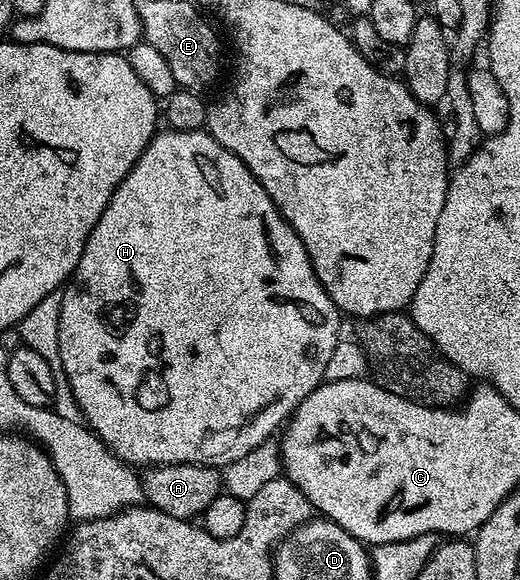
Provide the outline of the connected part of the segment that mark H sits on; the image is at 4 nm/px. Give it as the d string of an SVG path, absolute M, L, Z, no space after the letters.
M160 129L150 141L150 145L146 145L142 157L138 157L138 161L130 169L130 173L126 173L124 180L114 189L106 209L102 209L102 217L98 217L98 225L94 225L94 229L90 229L90 237L82 249L82 257L62 291L61 316L58 319L58 351L61 354L62 369L66 381L69 382L70 393L74 395L74 401L81 409L83 422L91 427L92 432L107 445L108 450L113 451L125 463L129 465L137 465L136 463L144 463L143 465L200 463L204 467L223 469L230 466L238 458L244 457L246 453L250 453L250 449L254 449L273 438L292 418L292 414L296 412L296 406L306 397L310 397L310 393L315 387L325 382L326 364L334 353L334 345L339 343L342 338L340 319L342 320L342 312L336 308L334 301L330 301L326 289L322 289L322 285L314 273L314 265L306 253L306 245L302 245L298 233L294 233L294 229L282 217L282 213L274 205L274 201L270 201L266 189L262 189L262 185L256 180L254 173L250 173L250 169L246 169L244 162L222 145L218 145L216 138L208 134L207 130L174 131Z

